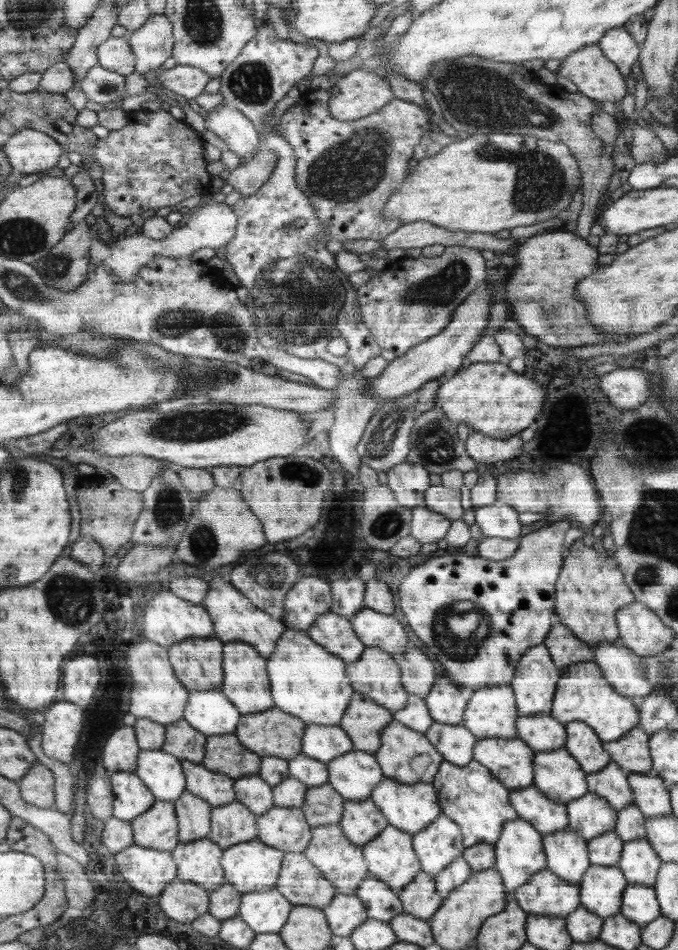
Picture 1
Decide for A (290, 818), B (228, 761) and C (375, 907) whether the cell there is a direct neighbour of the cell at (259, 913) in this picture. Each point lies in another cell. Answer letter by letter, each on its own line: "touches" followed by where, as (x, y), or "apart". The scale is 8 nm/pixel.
A: apart
B: apart
C: apart

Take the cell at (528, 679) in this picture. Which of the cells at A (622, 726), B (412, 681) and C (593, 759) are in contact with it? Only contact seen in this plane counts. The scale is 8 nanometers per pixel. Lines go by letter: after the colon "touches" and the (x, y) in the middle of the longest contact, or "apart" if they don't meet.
A: touches (555, 693)
B: apart
C: apart

